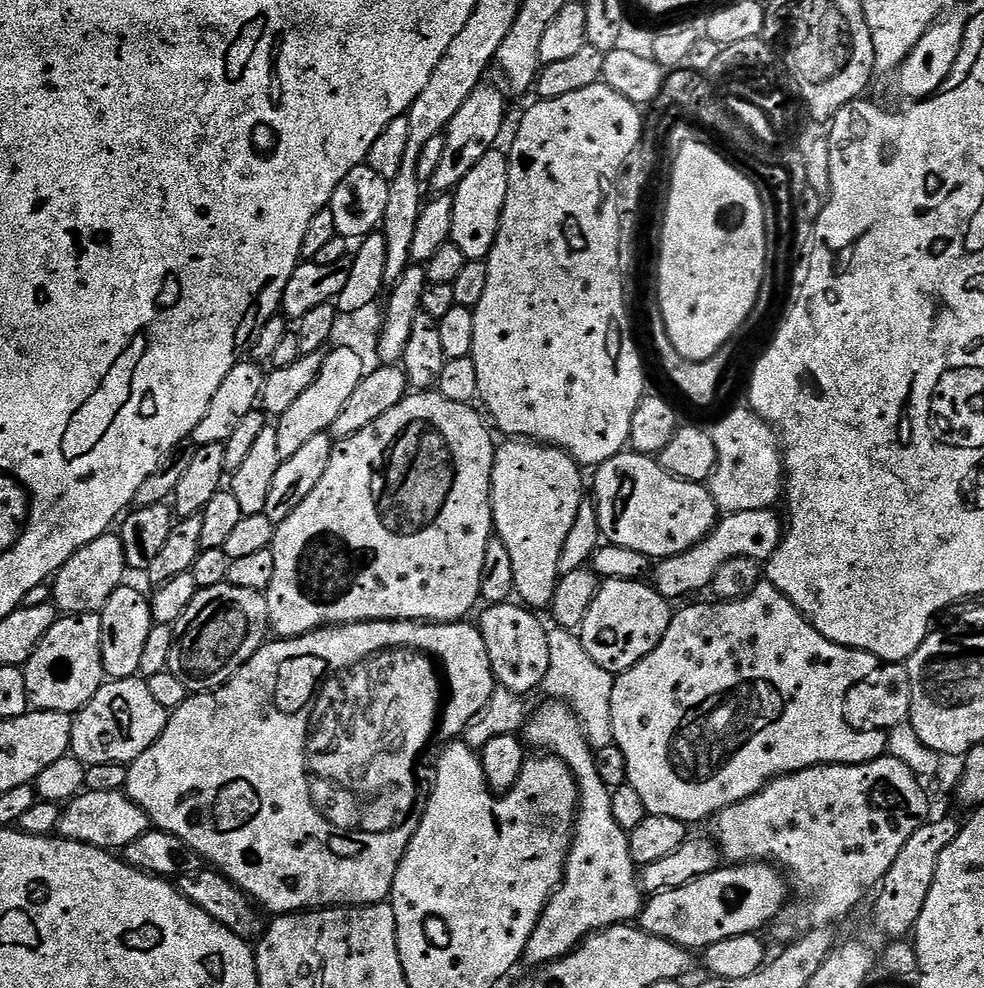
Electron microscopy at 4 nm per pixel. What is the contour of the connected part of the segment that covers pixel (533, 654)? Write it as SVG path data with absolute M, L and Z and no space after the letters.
M515 601L487 605L478 619L478 627L486 643L492 675L499 687L517 694L532 692L543 685L546 670L550 670L549 629L530 608Z

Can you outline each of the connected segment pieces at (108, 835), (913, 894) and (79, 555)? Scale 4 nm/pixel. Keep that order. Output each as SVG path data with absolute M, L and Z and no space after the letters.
M87 790L63 805L56 832L64 840L89 844L95 848L122 850L150 830L146 810L128 797L127 791L89 792Z
M929 819L902 846L898 858L894 858L894 866L884 876L876 896L876 928L888 938L904 938L915 929L918 918L922 914L922 906L926 906L926 894L930 894L930 886L934 886L934 874L938 870L938 858L954 838L961 835L962 824L956 820Z
M105 534L94 538L82 550L78 550L51 581L52 600L61 613L69 616L78 614L90 614L103 610L106 602L110 602L110 594L118 590L125 583L124 572L129 571L124 553L124 543L120 541L119 535Z

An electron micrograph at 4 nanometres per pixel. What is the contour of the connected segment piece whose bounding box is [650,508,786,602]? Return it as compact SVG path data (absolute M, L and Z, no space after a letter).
M763 508L762 510L742 510L741 512L729 512L727 514L721 515L719 519L716 521L716 525L712 527L710 530L710 534L706 534L706 538L702 538L702 542L698 542L694 546L690 546L690 550L686 550L682 554L674 554L673 556L667 556L666 559L659 561L655 565L656 568L656 573L655 568L654 571L651 573L650 580L651 583L654 585L656 592L658 594L662 594L662 598L666 598L670 602L677 602L676 600L683 601L685 598L683 596L688 596L691 594L691 592L700 592L705 588L705 590L711 589L712 587L712 580L715 578L715 574L717 570L719 569L720 566L722 566L726 562L730 562L731 559L736 559L736 558L746 558L746 559L752 559L752 560L757 560L759 562L767 562L772 555L776 553L778 550L778 546L780 545L781 540L784 538L784 533L786 531L785 525L782 523L781 517L780 520L778 517L775 516L775 511L773 511L772 508Z

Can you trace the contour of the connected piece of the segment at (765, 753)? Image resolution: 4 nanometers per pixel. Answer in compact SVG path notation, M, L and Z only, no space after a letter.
M760 582L748 595L737 600L713 602L714 604L688 604L672 617L666 634L662 634L662 642L642 658L630 670L621 672L614 679L614 690L610 698L610 714L612 715L612 738L626 754L626 770L628 783L638 790L642 802L646 802L649 816L665 816L678 818L689 826L695 826L699 820L711 821L722 810L758 794L765 784L780 776L788 776L792 772L801 772L807 768L815 768L817 764L865 764L871 760L879 760L888 750L887 731L860 731L852 729L843 717L843 703L847 692L862 679L875 672L878 661L874 654L863 652L857 648L847 648L841 644L830 642L807 618L799 612L774 585Z

